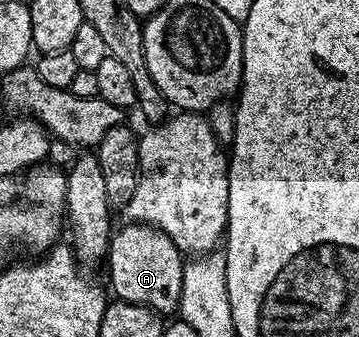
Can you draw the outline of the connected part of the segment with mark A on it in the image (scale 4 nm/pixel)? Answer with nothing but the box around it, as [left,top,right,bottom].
[104,222,184,317]

